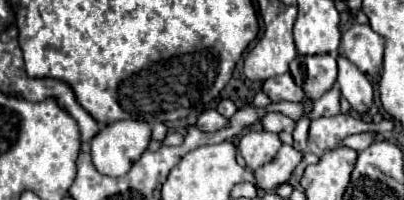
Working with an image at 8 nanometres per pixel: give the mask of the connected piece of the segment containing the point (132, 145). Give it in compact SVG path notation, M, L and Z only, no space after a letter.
M120 120L116 124L104 126L98 136L92 138L92 162L100 174L106 176L124 176L128 168L146 152L146 146L150 142L150 126L136 120Z

